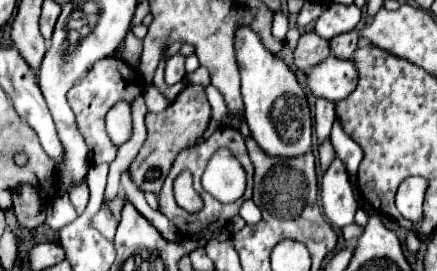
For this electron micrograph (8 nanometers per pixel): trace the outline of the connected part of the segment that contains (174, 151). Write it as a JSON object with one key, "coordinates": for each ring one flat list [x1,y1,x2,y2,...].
{"coordinates":[[187,85,165,111,147,113,147,117,145,117,147,139,145,139,139,155,129,165,129,173,131,173,133,183,143,193,159,195,163,181,169,175,169,169,173,167,175,157,199,141,199,137,207,129,209,121,211,121,211,105,209,105,205,89,201,85]]}

